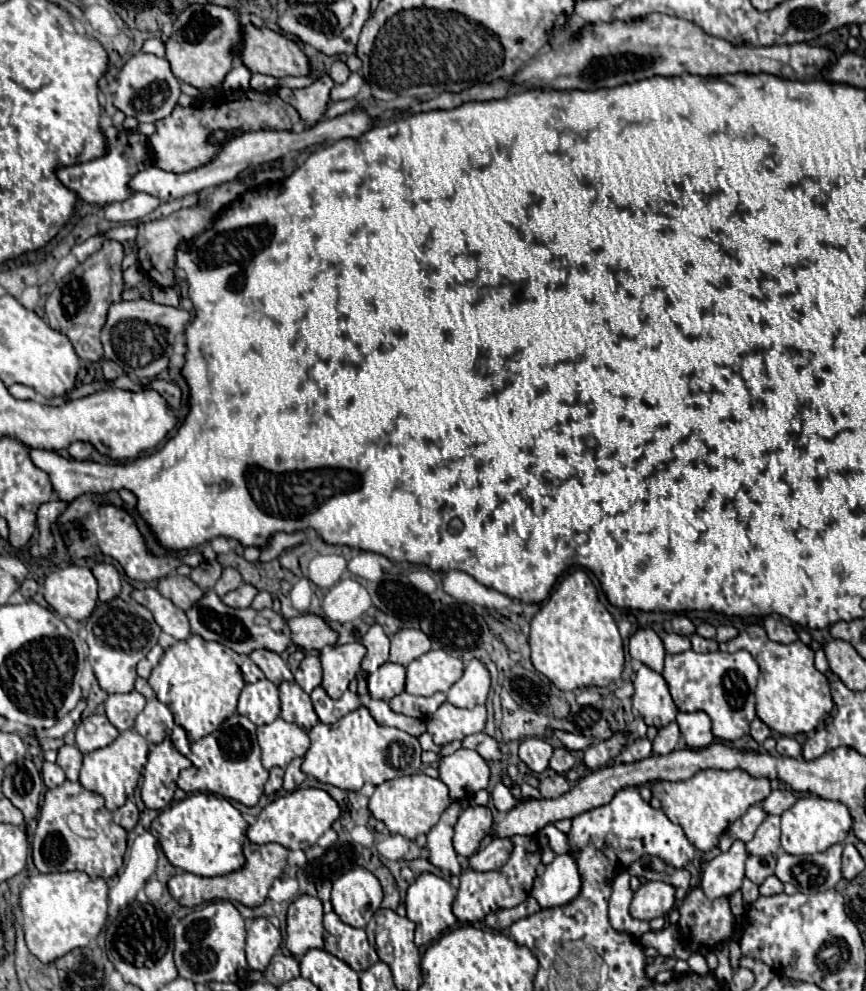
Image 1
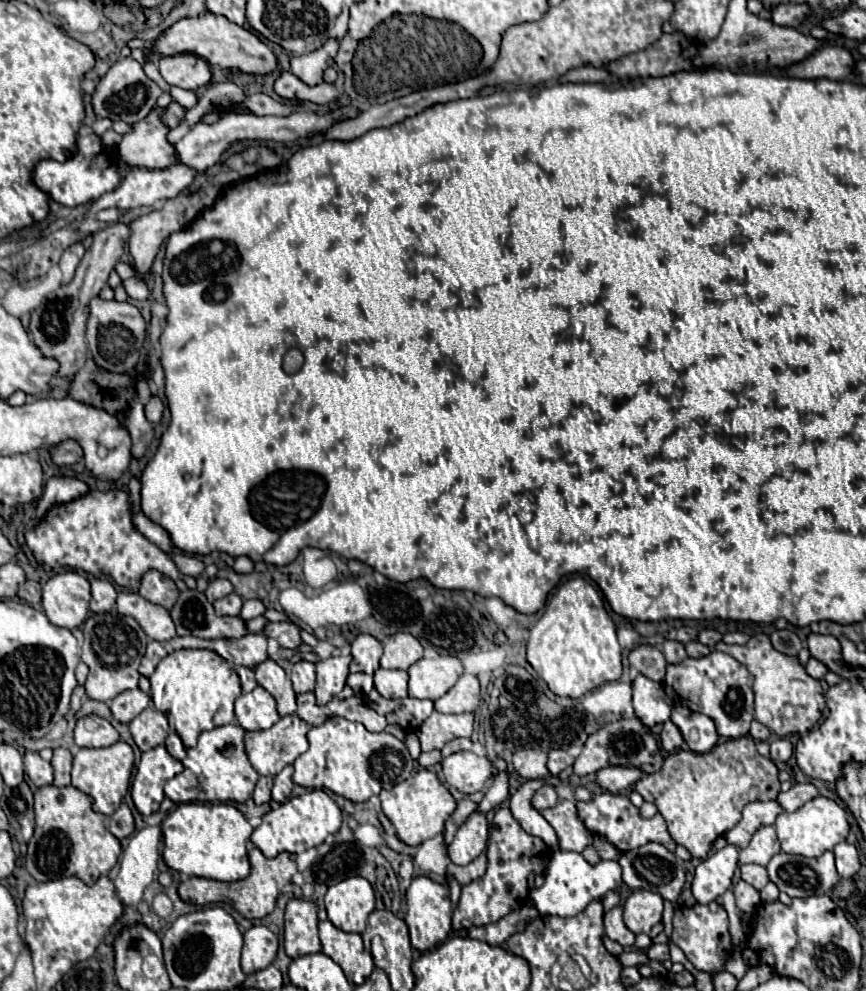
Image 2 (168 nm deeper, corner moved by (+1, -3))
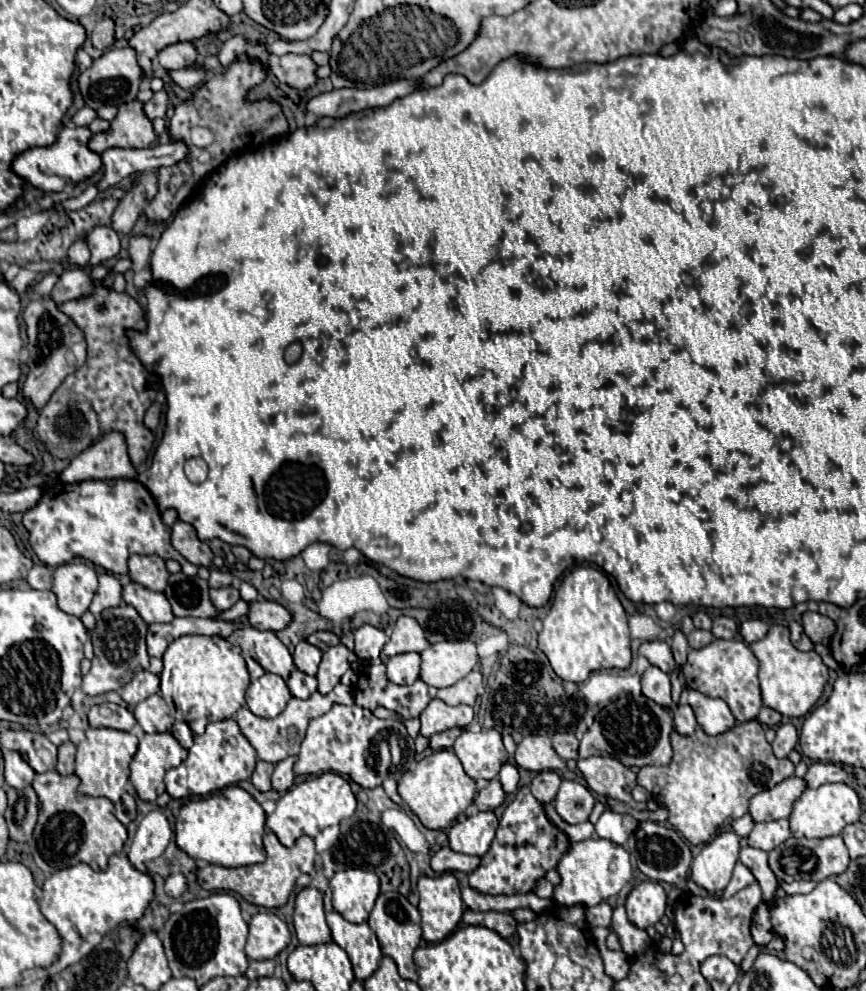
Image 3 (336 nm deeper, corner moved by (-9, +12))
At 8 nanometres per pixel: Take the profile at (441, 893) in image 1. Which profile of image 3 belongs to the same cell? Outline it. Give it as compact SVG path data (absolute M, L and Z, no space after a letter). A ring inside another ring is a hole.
M450 872L420 876L418 894L418 910L422 914L422 938L426 942L444 940L458 926L466 910L460 898L456 876Z

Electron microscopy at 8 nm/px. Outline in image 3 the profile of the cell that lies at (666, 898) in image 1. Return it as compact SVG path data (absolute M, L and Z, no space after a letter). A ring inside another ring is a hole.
M640 882L626 900L626 912L632 924L638 928L648 928L660 922L666 910L666 892L658 882Z

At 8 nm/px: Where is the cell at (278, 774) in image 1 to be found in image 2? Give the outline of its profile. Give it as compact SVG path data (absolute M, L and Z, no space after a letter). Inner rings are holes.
M260 777L258 783L256 783L256 789L254 789L254 803L256 805L262 805L262 803L270 803L270 783L272 783L272 777Z

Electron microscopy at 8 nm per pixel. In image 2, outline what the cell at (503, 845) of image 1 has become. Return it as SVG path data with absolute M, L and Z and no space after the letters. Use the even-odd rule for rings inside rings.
M482 853L474 863L468 863L468 865L464 865L464 867L454 865L454 863L448 863L448 867L446 867L446 877L448 877L448 879L450 879L450 877L456 877L456 881L458 881L460 885L466 885L466 883L470 883L470 881L474 881L474 879L480 879L480 877L484 875L484 871L486 871L486 855Z

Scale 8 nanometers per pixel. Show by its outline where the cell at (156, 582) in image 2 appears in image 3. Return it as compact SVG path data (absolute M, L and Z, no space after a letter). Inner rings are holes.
M152 554L152 556L132 556L128 560L130 566L130 578L132 582L138 582L150 590L162 592L168 586L168 568L164 558Z

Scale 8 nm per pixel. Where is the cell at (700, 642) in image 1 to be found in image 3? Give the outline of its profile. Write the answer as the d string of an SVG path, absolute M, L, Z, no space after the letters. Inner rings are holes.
M694 630L688 636L688 640L690 640L690 646L692 648L704 648L704 646L708 646L714 640L714 636L708 630Z

